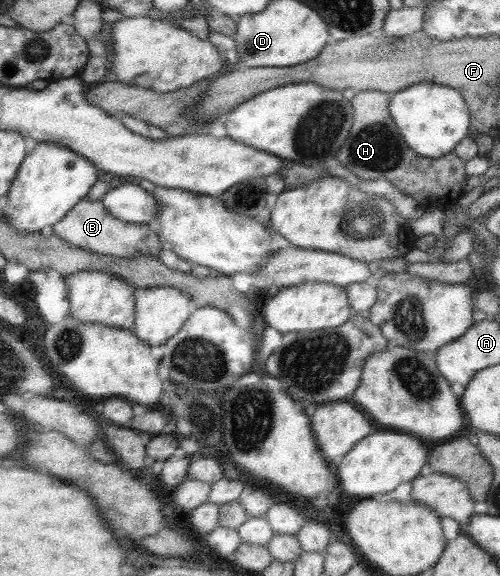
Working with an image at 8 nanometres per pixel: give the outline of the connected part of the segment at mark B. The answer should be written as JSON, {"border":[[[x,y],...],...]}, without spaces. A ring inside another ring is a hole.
{"border":[[[99,200],[79,201],[68,213],[52,226],[53,234],[63,242],[89,250],[103,256],[119,258],[135,258],[136,256],[153,256],[159,258],[162,249],[159,235],[147,223],[130,223],[119,218],[113,218]]]}

